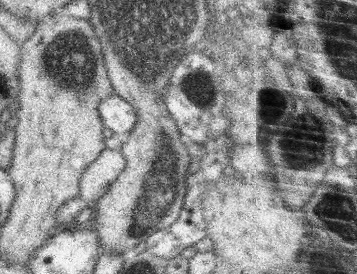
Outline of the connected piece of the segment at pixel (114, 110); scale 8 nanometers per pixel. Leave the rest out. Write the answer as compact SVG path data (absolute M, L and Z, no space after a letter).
M111 95L99 103L99 116L104 128L109 128L114 135L123 138L135 128L137 115L135 109L119 95Z

